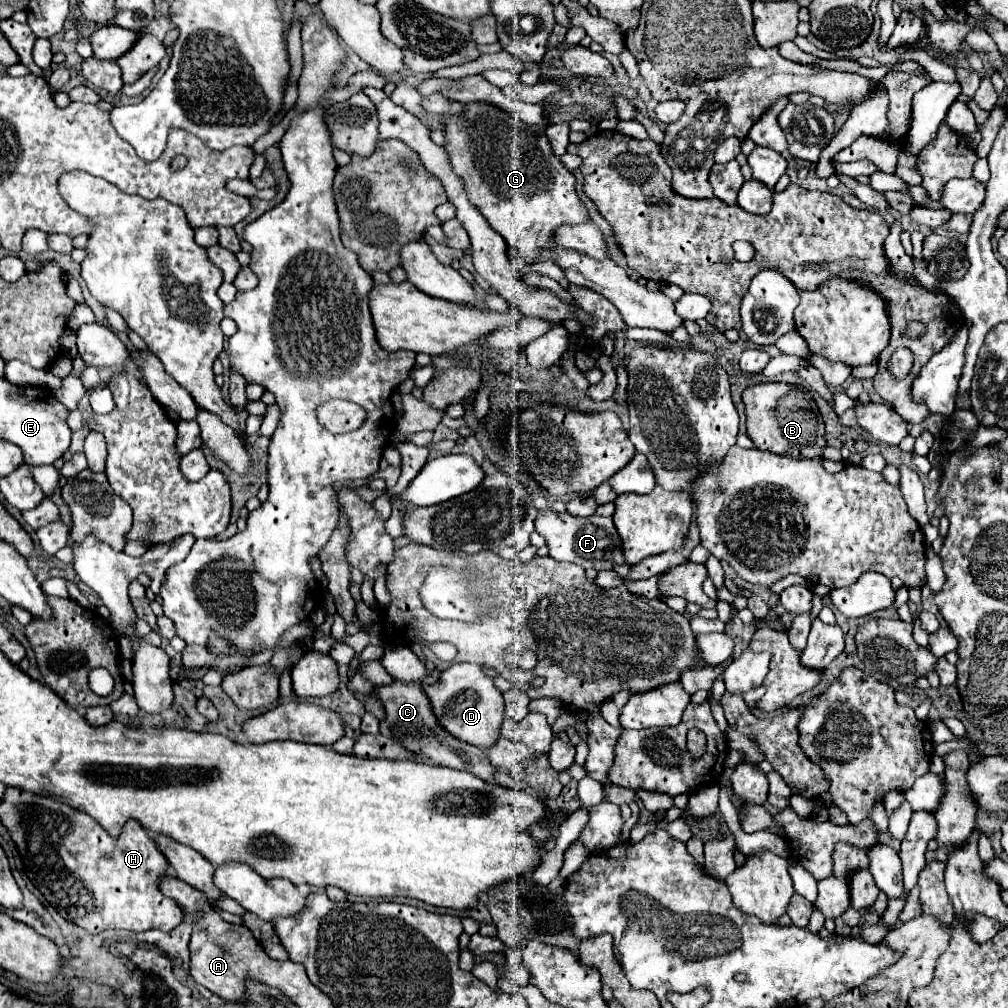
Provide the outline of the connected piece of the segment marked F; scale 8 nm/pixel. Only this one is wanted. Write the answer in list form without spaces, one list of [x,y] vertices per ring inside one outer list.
[[[540,513],[536,517],[536,531],[544,535],[546,545],[550,549],[550,557],[556,561],[570,561],[576,565],[582,565],[584,569],[596,569],[596,571],[612,571],[616,565],[624,565],[624,551],[622,551],[622,539],[616,531],[616,525],[612,523],[612,517],[572,517],[570,513]]]

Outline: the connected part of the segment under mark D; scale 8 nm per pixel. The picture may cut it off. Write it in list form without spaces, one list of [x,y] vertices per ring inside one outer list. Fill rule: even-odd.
[[[454,663],[442,671],[438,683],[426,685],[426,693],[432,701],[432,707],[436,709],[436,717],[440,717],[440,725],[444,725],[452,735],[464,739],[466,743],[486,749],[500,735],[500,725],[504,721],[502,693],[494,687],[494,681],[480,665]]]

